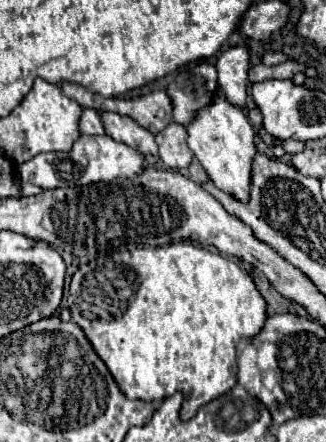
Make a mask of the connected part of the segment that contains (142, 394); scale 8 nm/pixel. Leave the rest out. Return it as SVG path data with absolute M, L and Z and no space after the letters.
M189 241L176 242L169 246L157 246L157 248L135 248L129 254L129 258L119 258L119 252L117 252L117 254L109 254L105 258L97 258L85 266L79 266L79 270L73 274L71 288L69 288L69 310L73 314L73 322L77 322L83 328L83 332L89 338L89 342L93 344L95 352L107 364L109 372L113 374L115 382L119 384L121 392L127 398L137 398L143 402L159 404L163 398L167 398L175 392L183 392L183 408L181 408L183 420L193 418L201 406L205 406L207 402L215 400L217 396L229 392L237 384L237 342L241 338L257 336L257 332L261 332L261 328L267 320L267 302L259 294L253 278L233 260L227 260L219 252L207 250L199 244Z

